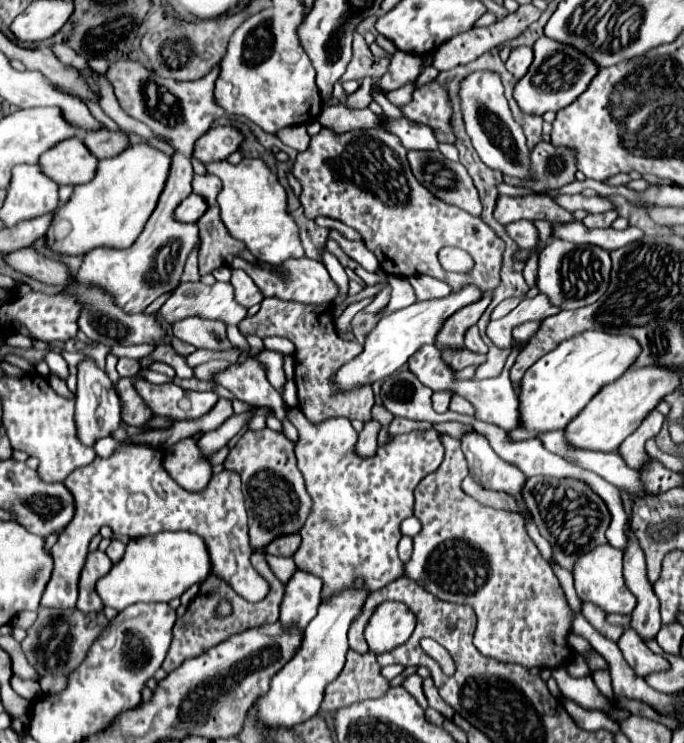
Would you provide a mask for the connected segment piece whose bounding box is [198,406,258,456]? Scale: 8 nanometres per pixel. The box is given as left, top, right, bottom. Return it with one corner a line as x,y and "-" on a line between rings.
252,406
250,410
246,410
246,412
242,412
242,414
234,414
234,416
232,416
230,420
226,420
218,430
204,432
202,438
198,440
204,456
210,456
212,452
220,450
220,448
226,446
236,434
240,434
240,432
242,432
242,426
246,424
246,420
248,420
256,410
258,410
258,408

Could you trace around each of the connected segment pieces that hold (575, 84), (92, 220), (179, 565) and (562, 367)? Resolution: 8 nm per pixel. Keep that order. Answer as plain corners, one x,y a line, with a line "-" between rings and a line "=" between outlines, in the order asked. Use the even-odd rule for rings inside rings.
540,36
534,44
534,60
528,72
516,82
514,100
518,102
524,114
542,116
548,110
558,112
568,104
572,104
588,88
594,72
598,70
590,58
582,56
574,48
568,48
566,44
558,44
556,40
=
130,144
122,154
100,160
90,182
74,186
70,200
54,210
52,224
44,234
46,248
64,254
80,256
94,248
124,250
140,236
170,170
170,156
146,144
=
160,532
142,536
128,542
126,552
110,572
96,582
96,592
104,606
124,610
134,602
170,602
188,590
192,584
202,582
210,574
210,558
206,544
198,534
190,532
=
582,332
582,336
562,342
558,348
554,348
552,352
542,356
536,364
532,364
532,368
520,380
520,394
518,394
520,424
508,432
510,440
528,440
528,438
538,438
544,432
562,430
602,390
602,386
618,380
628,370
628,366
636,360
638,352
640,352
640,348
634,338
608,336
606,332

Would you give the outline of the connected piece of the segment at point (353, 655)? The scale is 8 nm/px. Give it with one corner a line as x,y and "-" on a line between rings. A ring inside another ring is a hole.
348,650
348,658
340,676
326,686
322,710
332,712
358,700
380,698
388,690
390,680
382,676
376,656
372,652
358,654
354,650

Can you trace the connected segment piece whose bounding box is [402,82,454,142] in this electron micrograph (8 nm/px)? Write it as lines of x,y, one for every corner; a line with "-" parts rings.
430,82
414,90
412,102
402,106
402,112
408,120
430,126
440,142
454,142
454,134
450,128
450,100
440,84

